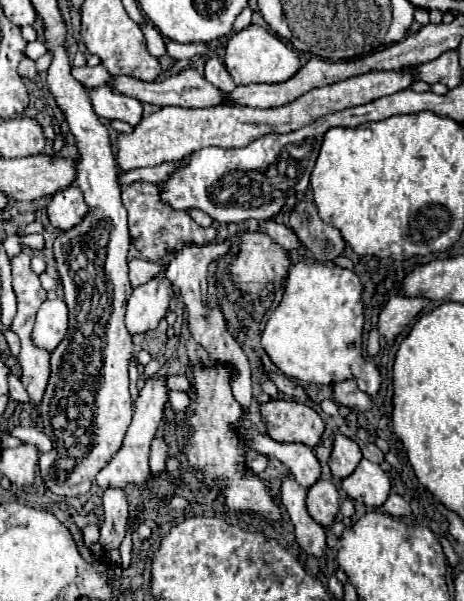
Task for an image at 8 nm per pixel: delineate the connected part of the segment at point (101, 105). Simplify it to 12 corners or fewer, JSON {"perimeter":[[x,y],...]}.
{"perimeter":[[108,86],[90,92],[100,118],[136,126],[142,102],[114,94]]}

